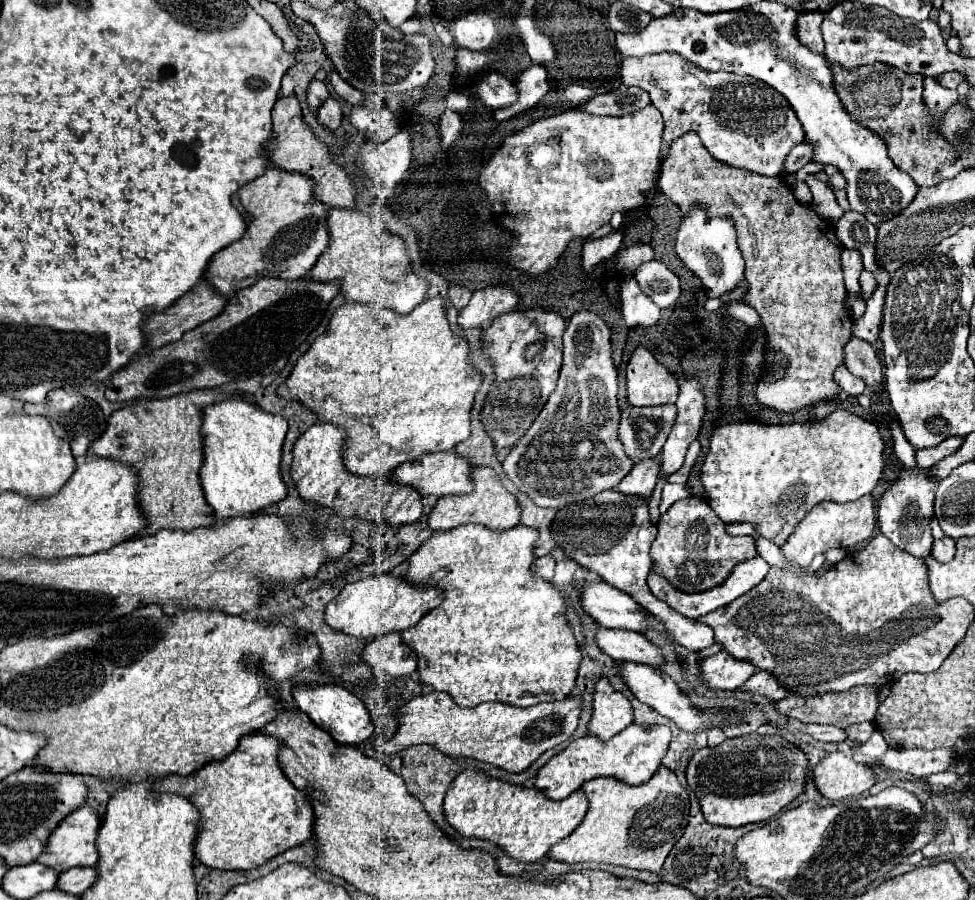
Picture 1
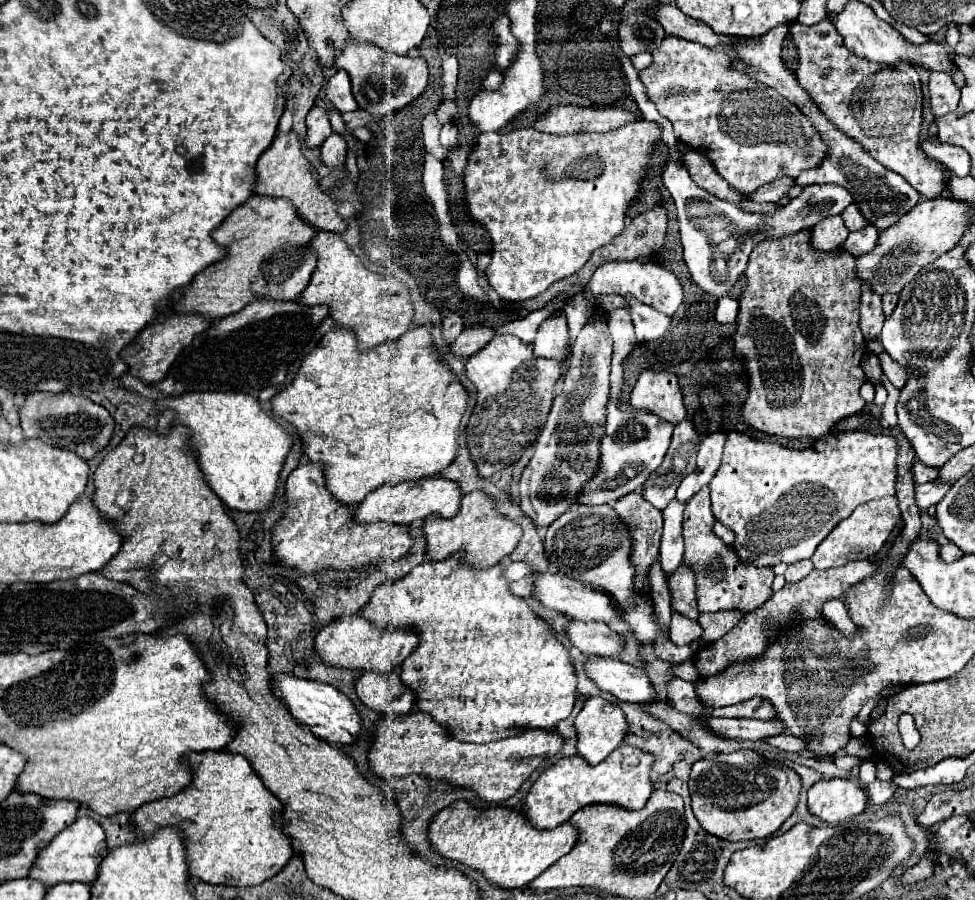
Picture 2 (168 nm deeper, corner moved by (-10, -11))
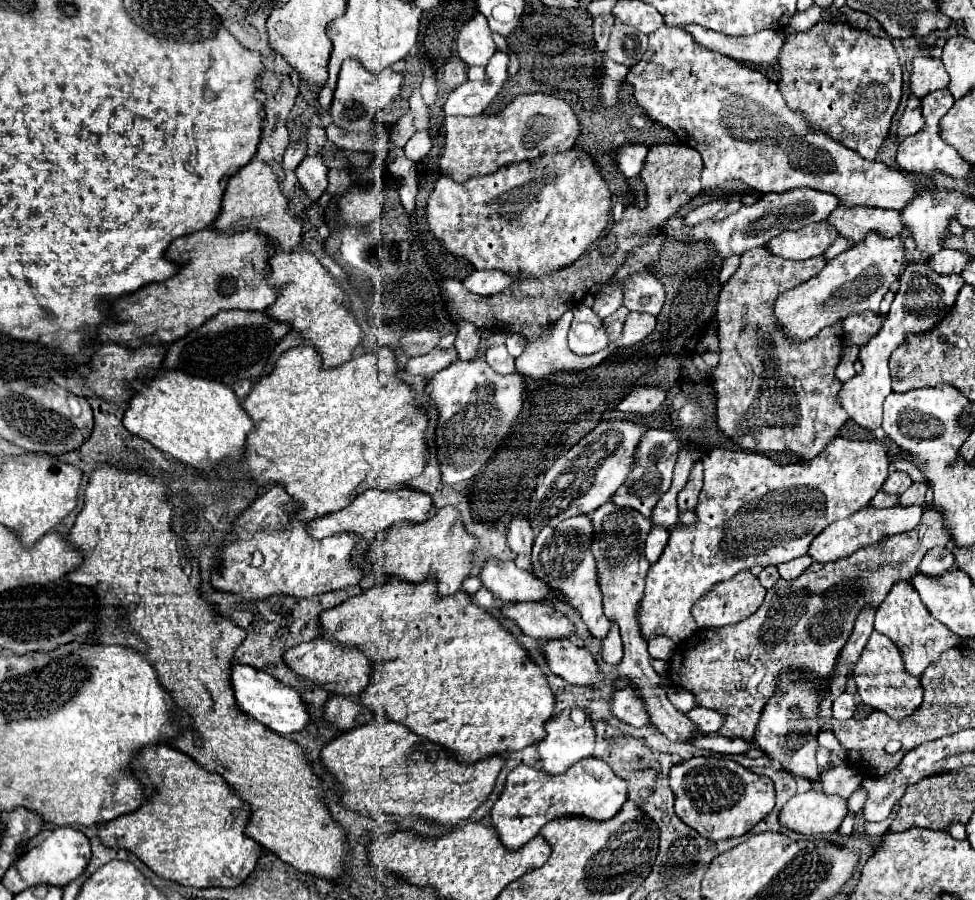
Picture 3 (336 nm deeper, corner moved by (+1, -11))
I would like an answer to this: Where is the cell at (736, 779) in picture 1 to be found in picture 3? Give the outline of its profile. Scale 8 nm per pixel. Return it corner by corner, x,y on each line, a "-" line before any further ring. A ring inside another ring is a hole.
694,757
670,769
676,815
700,835
712,841
742,837
752,831
774,807
774,783
732,759

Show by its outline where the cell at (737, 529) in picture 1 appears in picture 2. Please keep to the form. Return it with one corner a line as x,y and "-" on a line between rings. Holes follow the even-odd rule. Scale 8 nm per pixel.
719,521
715,522
713,532
717,535
726,545
732,545
735,540
734,533
721,524

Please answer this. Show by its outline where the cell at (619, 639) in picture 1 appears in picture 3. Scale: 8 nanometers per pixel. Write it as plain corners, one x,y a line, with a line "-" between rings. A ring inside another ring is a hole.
504,603
502,615
514,621
524,635
536,639
574,637
572,623
560,611
544,603

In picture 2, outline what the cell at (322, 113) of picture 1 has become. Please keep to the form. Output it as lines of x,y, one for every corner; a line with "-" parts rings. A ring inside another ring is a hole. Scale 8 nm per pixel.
331,133
323,145
321,145
321,161
327,163
329,167
339,167
343,165
347,155
347,141
339,133

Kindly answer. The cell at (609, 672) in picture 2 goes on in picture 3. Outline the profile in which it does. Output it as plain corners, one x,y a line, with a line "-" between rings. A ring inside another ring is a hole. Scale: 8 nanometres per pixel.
542,639
540,641
548,669
572,685
598,685
602,675
594,657
572,643
570,639

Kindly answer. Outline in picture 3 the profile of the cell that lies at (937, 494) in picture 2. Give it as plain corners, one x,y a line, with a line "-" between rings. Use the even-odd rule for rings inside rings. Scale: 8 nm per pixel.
878,491
878,493
872,497
870,507
872,507
872,509
886,509
886,507
892,507
892,505
896,505
896,503
898,503
898,497
896,497
896,495
888,495
888,493
884,493
884,491

